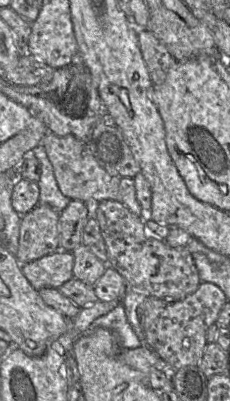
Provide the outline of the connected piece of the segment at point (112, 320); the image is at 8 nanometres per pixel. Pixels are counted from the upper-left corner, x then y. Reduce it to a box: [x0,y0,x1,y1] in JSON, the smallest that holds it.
[91,303,142,349]

